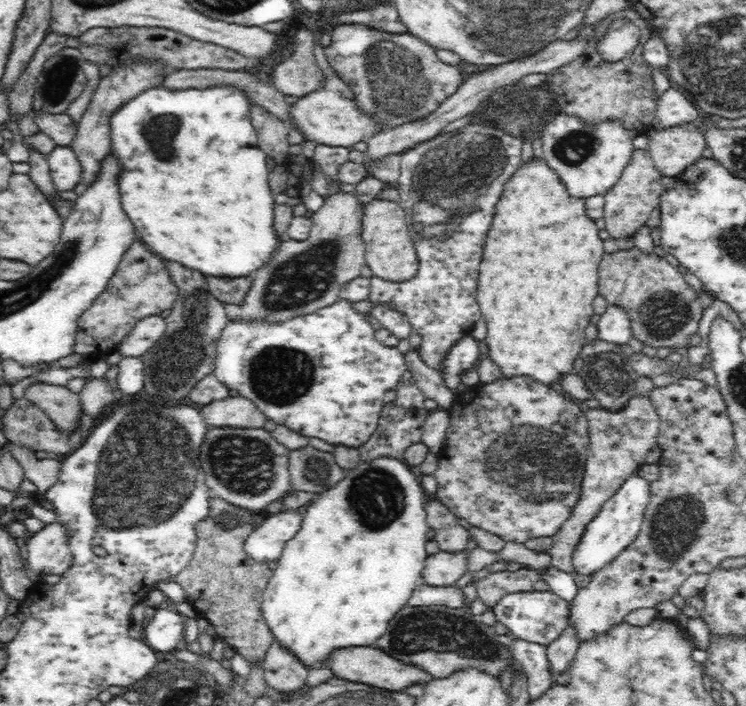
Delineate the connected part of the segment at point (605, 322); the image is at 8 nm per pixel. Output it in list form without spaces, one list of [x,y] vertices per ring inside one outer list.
[[[609,304],[596,325],[598,338],[616,345],[627,343],[632,335],[630,317],[627,316],[626,309],[619,308],[618,305]]]

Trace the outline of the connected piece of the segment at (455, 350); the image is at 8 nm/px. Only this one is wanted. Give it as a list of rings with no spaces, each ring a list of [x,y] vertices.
[[[466,335],[450,348],[450,352],[446,354],[446,358],[442,362],[442,369],[437,371],[446,385],[456,392],[456,387],[460,384],[460,374],[472,369],[478,356],[480,356],[480,350],[478,350],[476,340],[470,335]]]

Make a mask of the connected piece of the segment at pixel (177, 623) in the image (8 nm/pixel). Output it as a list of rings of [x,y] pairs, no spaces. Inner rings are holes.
[[[170,608],[156,609],[154,615],[145,620],[142,643],[166,653],[181,647],[185,619]]]

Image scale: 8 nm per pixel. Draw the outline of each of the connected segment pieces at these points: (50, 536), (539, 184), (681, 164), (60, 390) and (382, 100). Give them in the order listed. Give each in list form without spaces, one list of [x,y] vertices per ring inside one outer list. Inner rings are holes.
[[[52,522],[45,525],[42,530],[28,537],[30,570],[27,570],[27,576],[37,586],[37,574],[64,574],[71,566],[74,556],[72,550],[66,528],[62,524]]]
[[[534,154],[534,158],[526,158],[526,162],[521,162],[518,172],[514,176],[510,176],[510,182],[506,182],[506,190],[502,190],[502,198],[496,206],[496,216],[494,216],[494,224],[490,228],[490,232],[486,234],[486,246],[484,246],[484,258],[480,264],[480,276],[478,276],[478,290],[476,298],[482,316],[484,316],[486,325],[486,337],[483,342],[487,346],[487,358],[489,358],[500,370],[500,374],[504,378],[512,377],[532,377],[535,381],[552,385],[560,383],[562,376],[574,373],[574,362],[580,356],[580,352],[588,341],[586,338],[586,327],[590,324],[590,318],[594,316],[594,308],[592,302],[599,294],[598,278],[599,266],[602,257],[605,255],[602,246],[604,243],[598,236],[598,228],[594,222],[590,222],[584,216],[584,200],[574,198],[566,190],[564,183],[558,179],[558,174],[545,161],[545,158],[538,158],[538,154]]]
[[[686,123],[686,126],[676,125],[670,128],[660,128],[649,132],[649,151],[655,167],[663,176],[675,177],[688,165],[702,158],[702,150],[707,146],[704,137],[704,127],[698,127],[694,123]]]
[[[38,382],[25,390],[23,398],[45,411],[65,434],[72,434],[71,431],[80,424],[83,411],[80,395],[70,391],[66,385]]]
[[[338,24],[330,33],[332,44],[325,48],[327,62],[340,79],[346,80],[347,86],[353,92],[355,106],[361,112],[367,112],[369,116],[374,117],[377,128],[384,131],[428,116],[441,102],[456,93],[462,82],[466,80],[466,70],[443,64],[442,58],[438,58],[438,49],[410,32],[388,34],[363,24]]]

